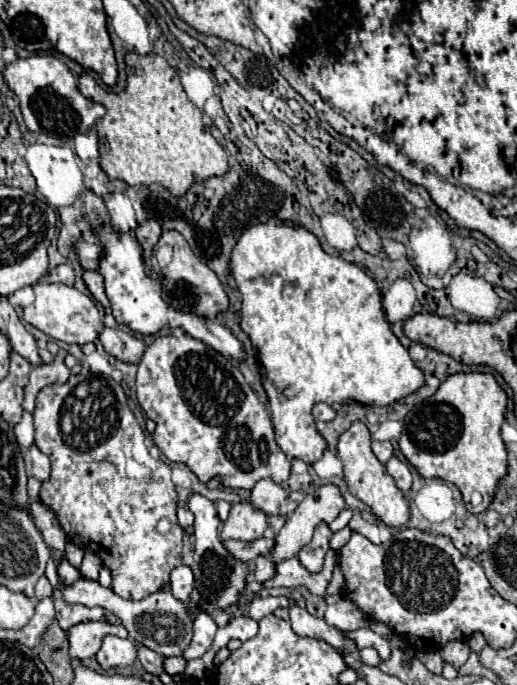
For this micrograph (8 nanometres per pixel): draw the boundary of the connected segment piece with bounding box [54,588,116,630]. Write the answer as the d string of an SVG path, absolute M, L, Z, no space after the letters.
M54 588L54 604L56 604L56 620L62 630L70 630L74 624L90 622L90 620L106 620L112 624L116 622L116 616L104 608L86 608L82 604L64 602L64 598L56 588Z

